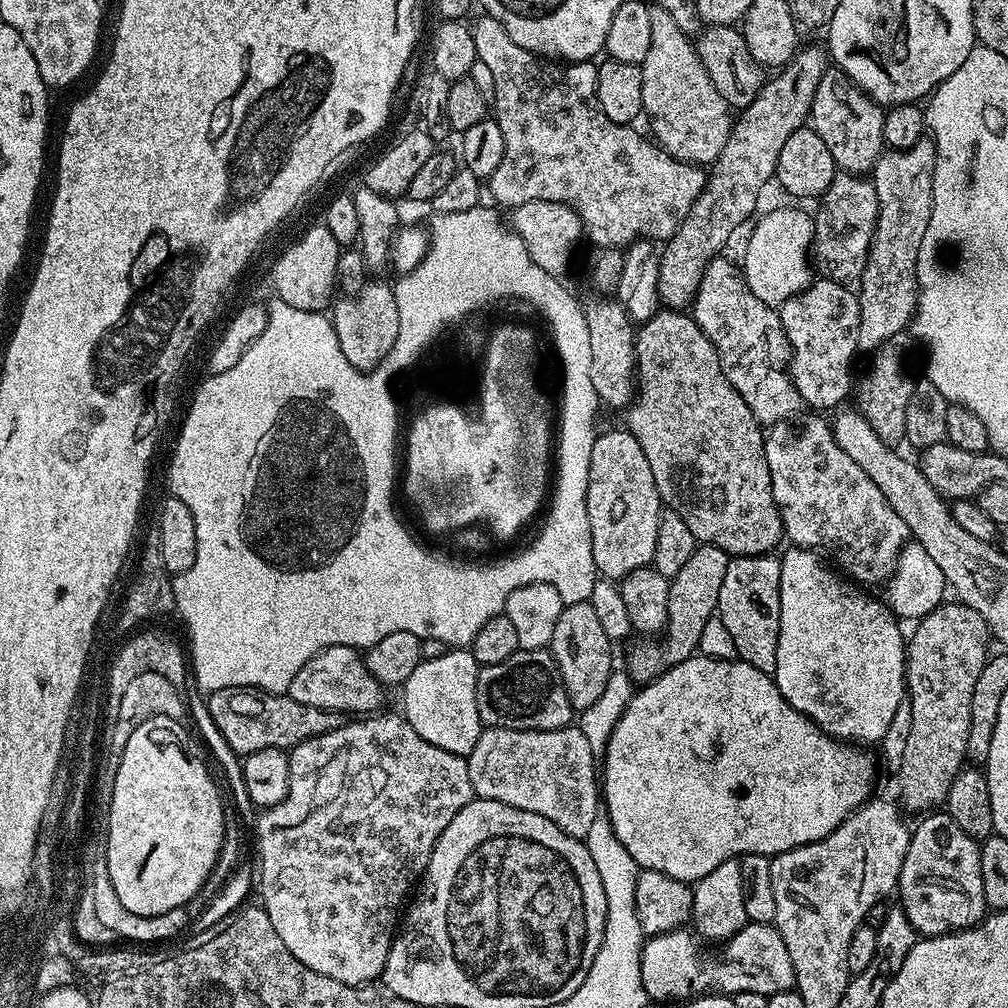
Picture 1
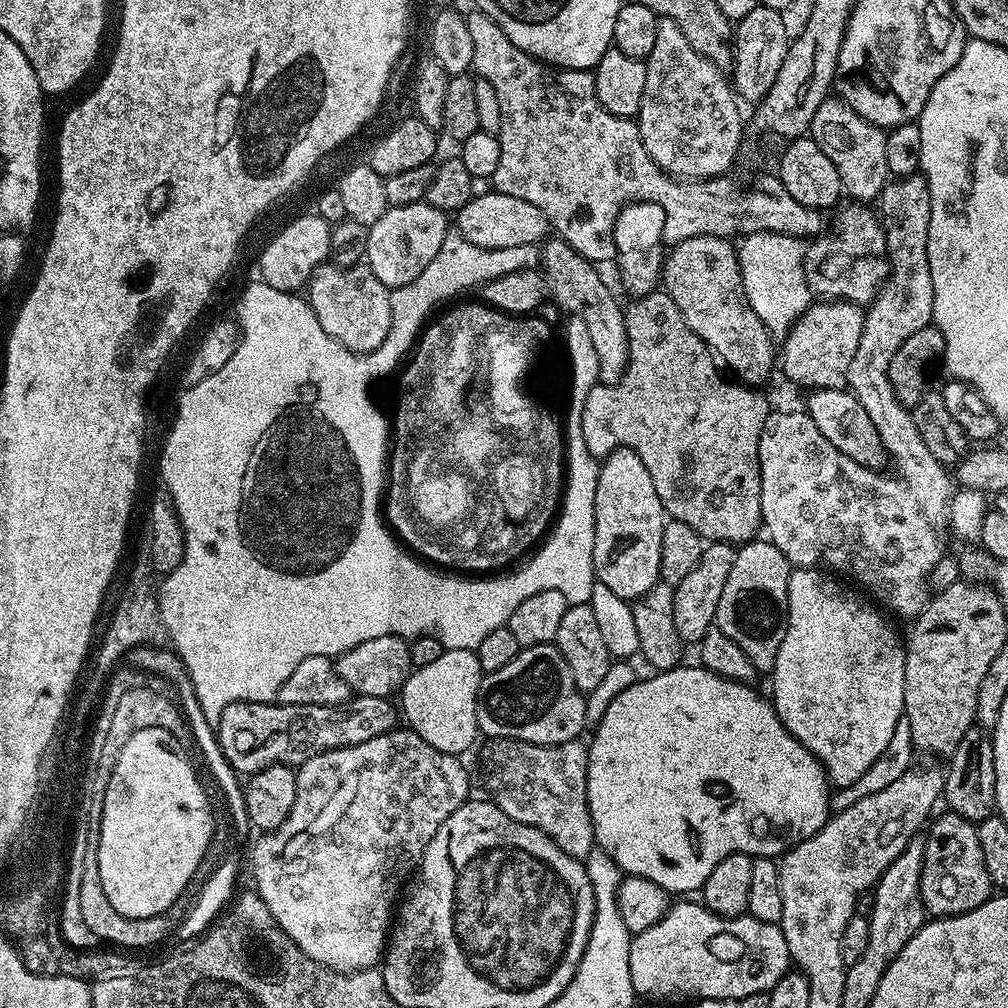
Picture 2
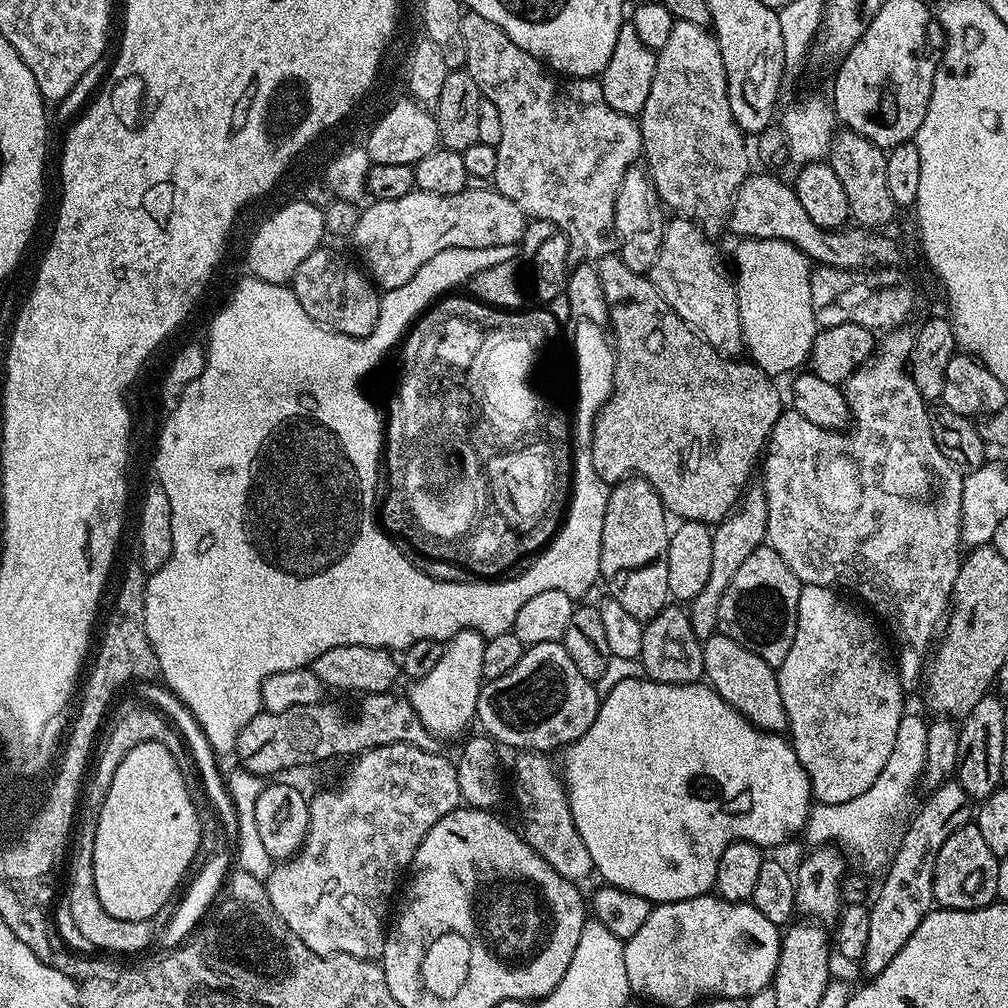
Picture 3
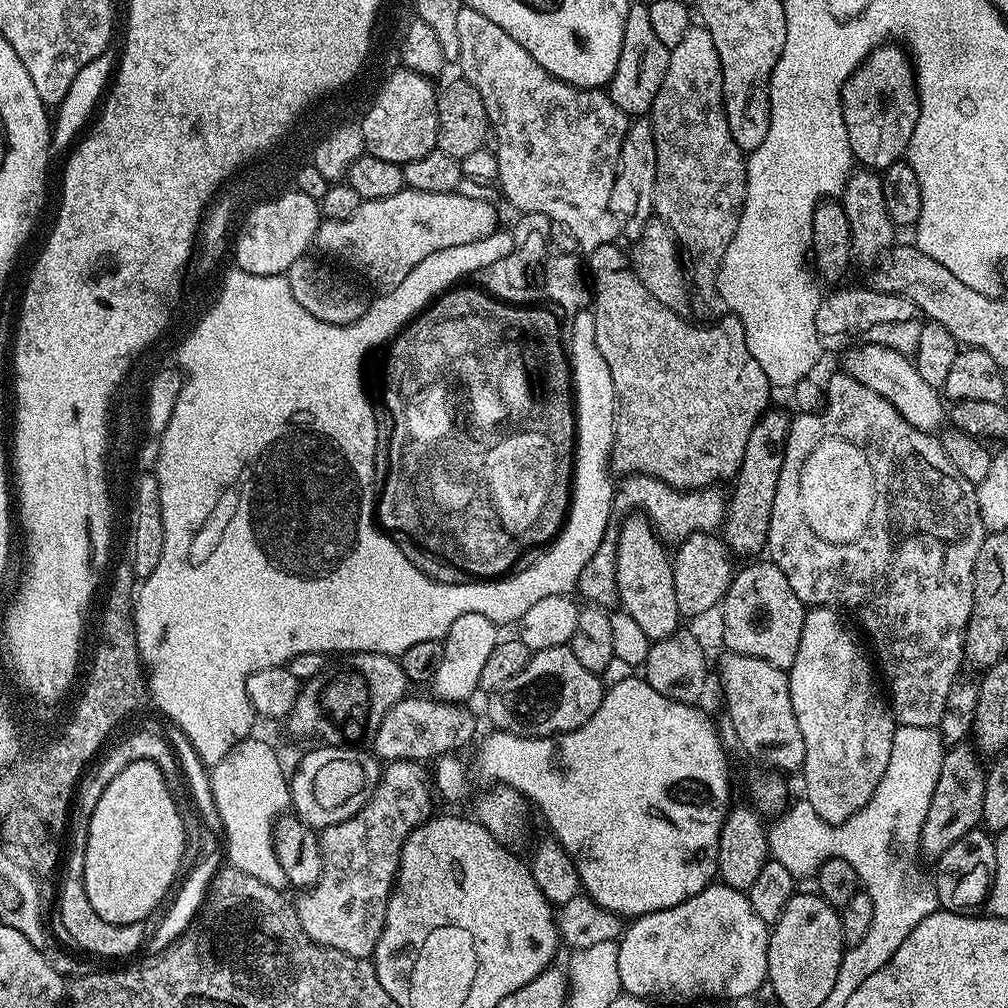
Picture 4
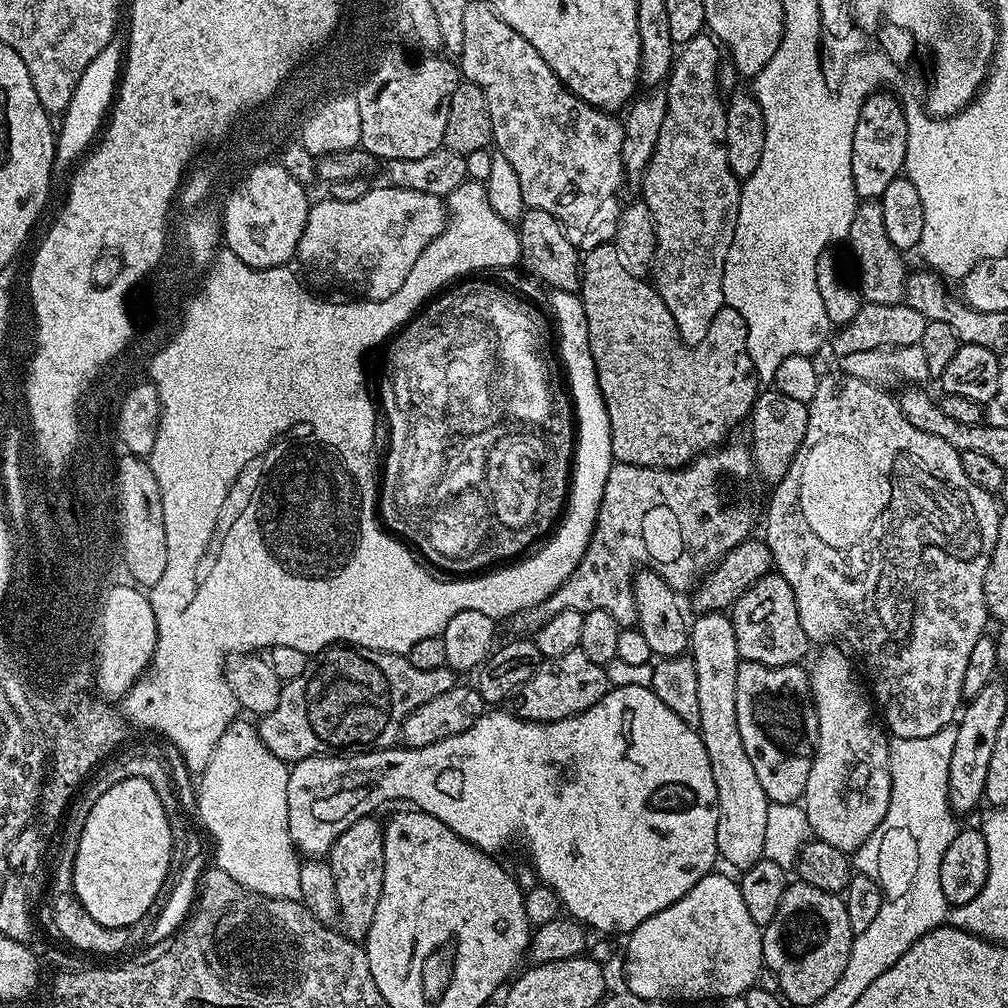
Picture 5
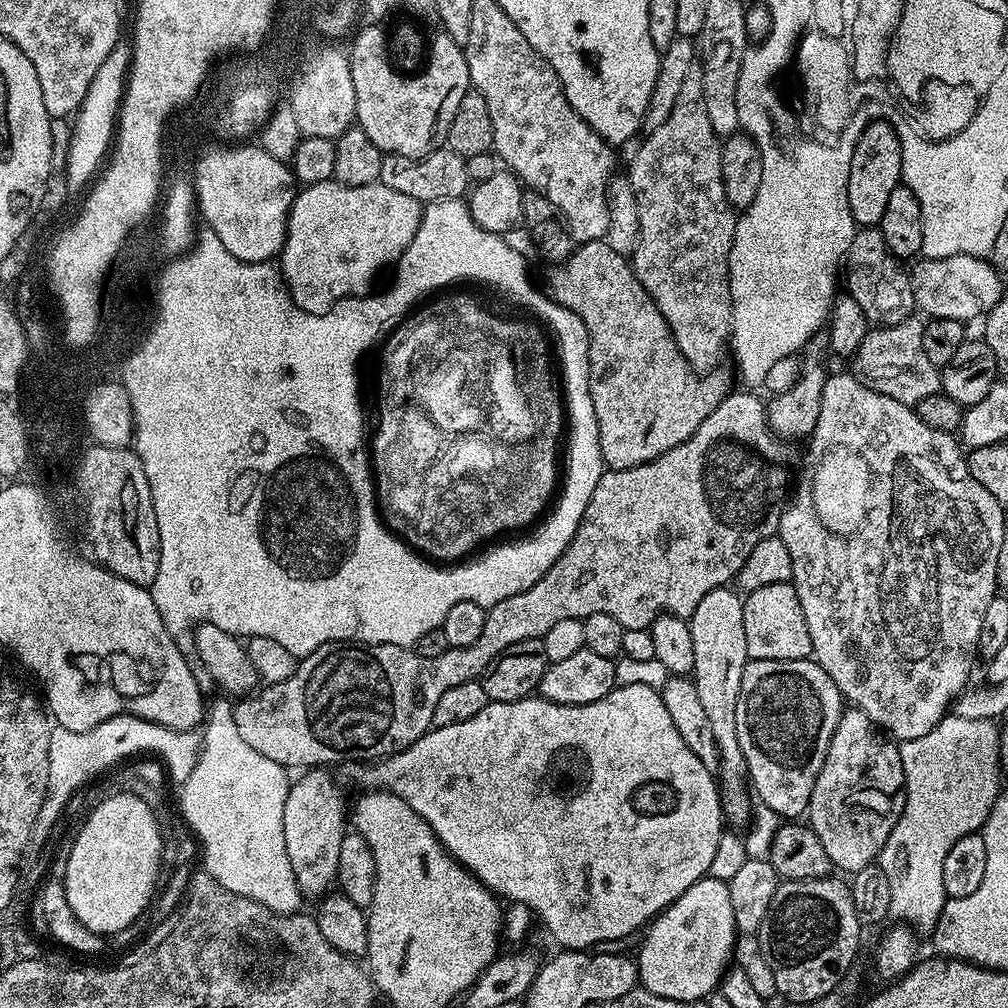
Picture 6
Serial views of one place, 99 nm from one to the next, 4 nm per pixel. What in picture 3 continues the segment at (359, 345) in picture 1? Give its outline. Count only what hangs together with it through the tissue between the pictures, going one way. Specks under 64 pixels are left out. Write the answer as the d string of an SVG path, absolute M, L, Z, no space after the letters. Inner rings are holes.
M321 246L315 248L310 258L302 262L302 266L298 266L298 270L292 275L290 287L298 302L302 302L302 310L306 310L306 314L310 314L314 322L331 332L365 336L374 330L378 322L381 293L377 285L357 268L346 257L331 252L327 246Z

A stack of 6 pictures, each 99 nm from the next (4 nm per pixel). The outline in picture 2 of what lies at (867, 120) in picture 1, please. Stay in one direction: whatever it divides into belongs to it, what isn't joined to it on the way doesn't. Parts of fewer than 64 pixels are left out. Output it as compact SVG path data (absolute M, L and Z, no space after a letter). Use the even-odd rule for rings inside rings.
M829 98L818 106L818 114L814 114L814 122L810 135L818 146L826 153L826 158L834 162L838 169L840 181L853 201L876 202L879 201L880 192L890 179L886 166L886 132L885 129L866 122L850 106L839 98Z

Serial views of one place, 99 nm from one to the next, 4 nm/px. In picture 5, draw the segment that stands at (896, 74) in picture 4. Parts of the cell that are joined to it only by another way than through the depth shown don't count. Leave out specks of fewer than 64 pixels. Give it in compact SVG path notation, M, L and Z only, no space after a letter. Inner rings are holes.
M881 90L866 97L858 114L857 123L861 127L852 136L852 191L861 201L876 200L886 190L886 186L890 186L890 182L894 182L894 178L904 172L908 117L905 105L900 105L891 95L891 91Z

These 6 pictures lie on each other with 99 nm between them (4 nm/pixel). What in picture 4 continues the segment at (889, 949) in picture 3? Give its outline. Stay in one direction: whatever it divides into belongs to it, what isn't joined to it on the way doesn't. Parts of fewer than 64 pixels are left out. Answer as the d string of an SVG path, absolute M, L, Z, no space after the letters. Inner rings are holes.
M966 742L951 745L943 756L942 770L927 810L920 835L920 849L925 859L937 860L962 834L975 831L982 822L982 799L985 793L984 768L976 750Z

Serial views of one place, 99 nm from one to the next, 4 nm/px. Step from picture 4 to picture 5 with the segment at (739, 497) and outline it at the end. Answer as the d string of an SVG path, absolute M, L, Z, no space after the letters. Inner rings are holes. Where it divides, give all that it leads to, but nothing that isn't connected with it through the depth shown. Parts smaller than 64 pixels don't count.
M764 390L754 402L750 413L751 420L752 467L759 479L761 476L768 486L775 486L786 474L786 470L790 470L790 462L794 462L794 454L798 454L798 446L802 446L802 438L806 434L808 421L808 406L794 398L786 398L786 394L781 392Z

